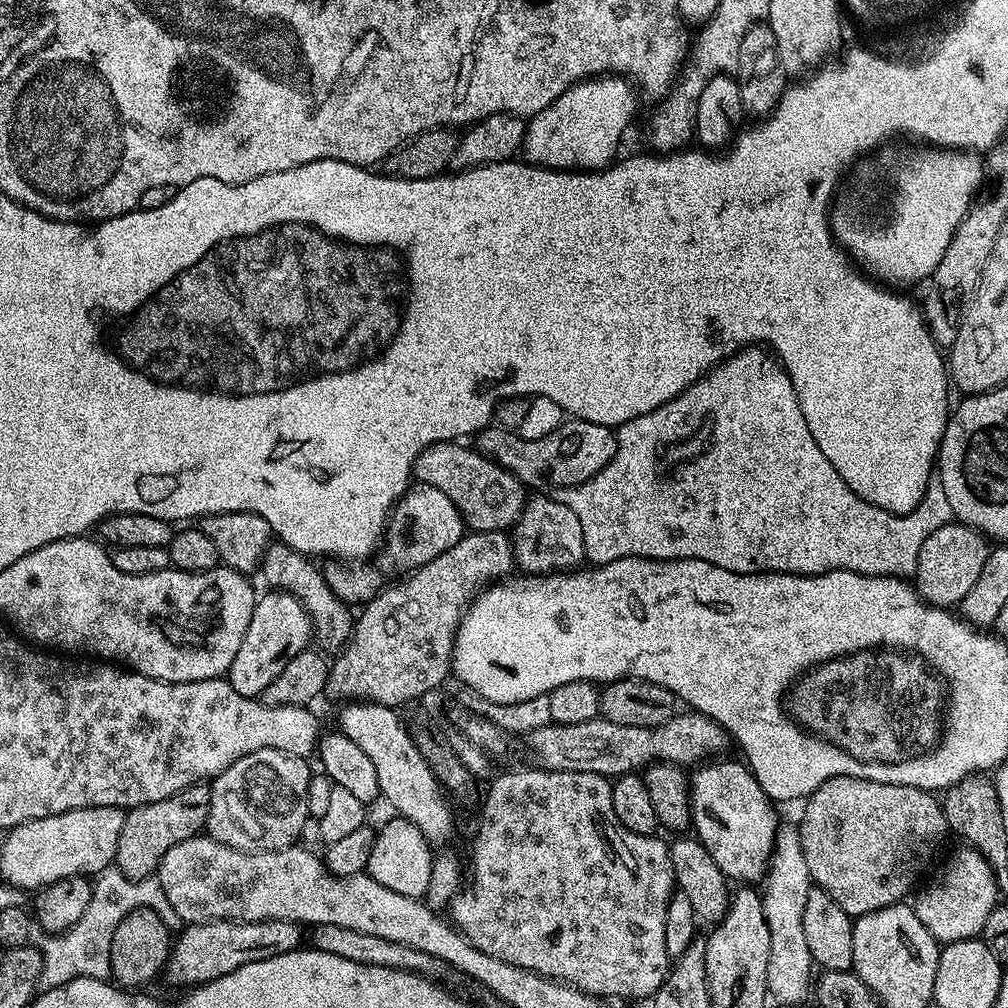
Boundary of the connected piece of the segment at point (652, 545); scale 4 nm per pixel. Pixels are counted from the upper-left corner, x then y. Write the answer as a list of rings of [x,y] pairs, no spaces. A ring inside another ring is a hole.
[[[749,346],[739,352],[728,357],[727,360],[716,365],[708,372],[705,372],[699,380],[696,380],[682,394],[678,394],[670,402],[666,402],[658,410],[654,410],[650,414],[642,414],[638,418],[634,418],[630,422],[619,425],[615,429],[616,434],[616,453],[611,462],[604,467],[598,474],[594,474],[594,478],[590,478],[586,482],[582,482],[573,488],[558,488],[555,489],[555,499],[561,500],[566,506],[570,506],[570,510],[574,510],[574,515],[578,517],[578,522],[582,526],[582,542],[584,543],[584,555],[593,565],[609,564],[618,558],[630,558],[631,556],[641,556],[647,560],[701,560],[702,562],[710,562],[714,566],[722,566],[722,570],[730,570],[731,572],[789,572],[791,576],[817,576],[823,572],[857,572],[858,574],[866,574],[867,576],[898,576],[908,578],[916,571],[916,563],[918,562],[918,550],[922,550],[922,542],[926,542],[926,538],[930,538],[930,534],[934,534],[934,530],[938,530],[942,526],[953,523],[954,517],[950,510],[950,501],[946,499],[946,490],[942,490],[939,482],[933,482],[928,485],[926,494],[922,498],[922,502],[918,502],[918,506],[914,510],[910,510],[901,516],[895,516],[893,512],[882,510],[878,506],[874,506],[870,502],[863,500],[858,494],[854,494],[854,490],[850,490],[850,486],[846,486],[846,482],[838,474],[838,470],[834,470],[834,466],[830,466],[830,458],[826,458],[826,454],[822,454],[822,450],[818,450],[818,446],[814,442],[814,434],[810,434],[810,426],[806,426],[806,418],[802,418],[802,406],[798,406],[798,394],[794,394],[794,386],[790,382],[787,372],[784,371],[779,360],[775,355],[769,354],[763,347]]]

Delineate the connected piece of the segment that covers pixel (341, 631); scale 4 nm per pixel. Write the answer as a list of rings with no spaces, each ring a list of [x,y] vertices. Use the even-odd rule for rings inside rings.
[[[273,542],[264,551],[258,572],[259,575],[264,575],[269,589],[289,592],[291,596],[298,598],[298,602],[302,602],[306,614],[312,619],[312,635],[315,643],[320,643],[321,649],[339,650],[348,643],[352,636],[354,616],[353,613],[348,613],[351,612],[349,605],[345,604],[343,600],[339,600],[330,590],[323,571],[318,564],[316,568],[316,564],[315,559],[304,556],[298,550],[279,542]]]

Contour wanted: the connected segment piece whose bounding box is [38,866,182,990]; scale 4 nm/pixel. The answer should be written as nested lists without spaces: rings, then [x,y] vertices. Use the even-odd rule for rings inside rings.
[[[109,866],[96,873],[92,880],[90,903],[82,913],[82,918],[74,922],[64,932],[41,935],[38,951],[40,953],[41,989],[57,988],[74,978],[94,978],[108,980],[110,970],[110,938],[114,938],[114,930],[118,930],[118,922],[130,914],[135,908],[149,908],[162,918],[169,930],[181,927],[178,914],[174,914],[174,906],[170,906],[170,898],[162,890],[159,879],[131,880],[126,878],[115,866]]]

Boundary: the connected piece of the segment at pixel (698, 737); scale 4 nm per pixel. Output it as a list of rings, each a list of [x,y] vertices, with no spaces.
[[[681,711],[656,728],[618,726],[597,718],[577,724],[547,724],[529,731],[528,748],[537,765],[546,772],[593,772],[615,778],[639,773],[650,764],[663,762],[681,766],[700,766],[719,757],[730,745],[728,731],[701,712]]]

